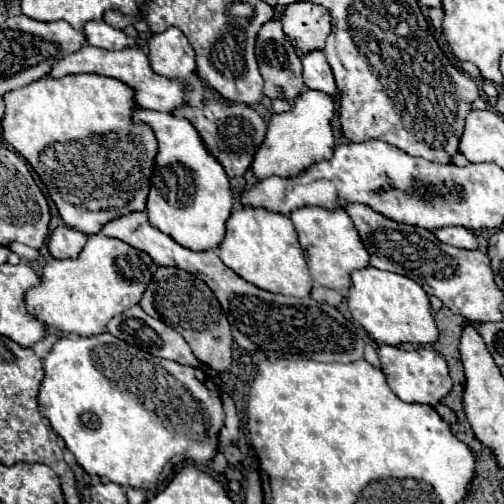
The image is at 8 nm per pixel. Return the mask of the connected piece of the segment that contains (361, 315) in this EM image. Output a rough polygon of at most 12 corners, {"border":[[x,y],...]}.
{"border":[[378,268],[352,272],[348,308],[378,342],[434,344],[428,294]]}

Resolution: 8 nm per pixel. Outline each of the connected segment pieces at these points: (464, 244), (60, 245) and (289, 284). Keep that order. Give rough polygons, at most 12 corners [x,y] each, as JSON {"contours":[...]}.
{"contours":[[[438,228],[436,238],[456,248],[474,250],[474,234],[466,228]],[[58,226],[48,240],[56,260],[76,258],[86,234]],[[236,210],[220,260],[246,282],[308,296],[290,218]]]}

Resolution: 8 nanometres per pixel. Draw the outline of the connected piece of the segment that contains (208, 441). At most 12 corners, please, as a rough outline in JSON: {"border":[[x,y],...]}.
{"border":[[112,334],[60,338],[42,414],[90,474],[206,464],[220,392]]}

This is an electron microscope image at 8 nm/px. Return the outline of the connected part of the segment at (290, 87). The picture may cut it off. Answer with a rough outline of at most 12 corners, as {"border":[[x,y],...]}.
{"border":[[280,20],[256,38],[268,98],[294,100],[304,90],[302,58]]}

